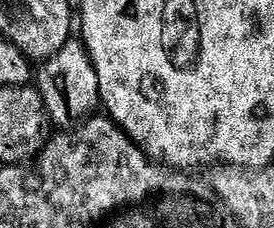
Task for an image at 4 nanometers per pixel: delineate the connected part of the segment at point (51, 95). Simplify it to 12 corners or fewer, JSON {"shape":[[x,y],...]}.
{"shape":[[78,38],[38,68],[56,128],[100,106],[97,69]]}

